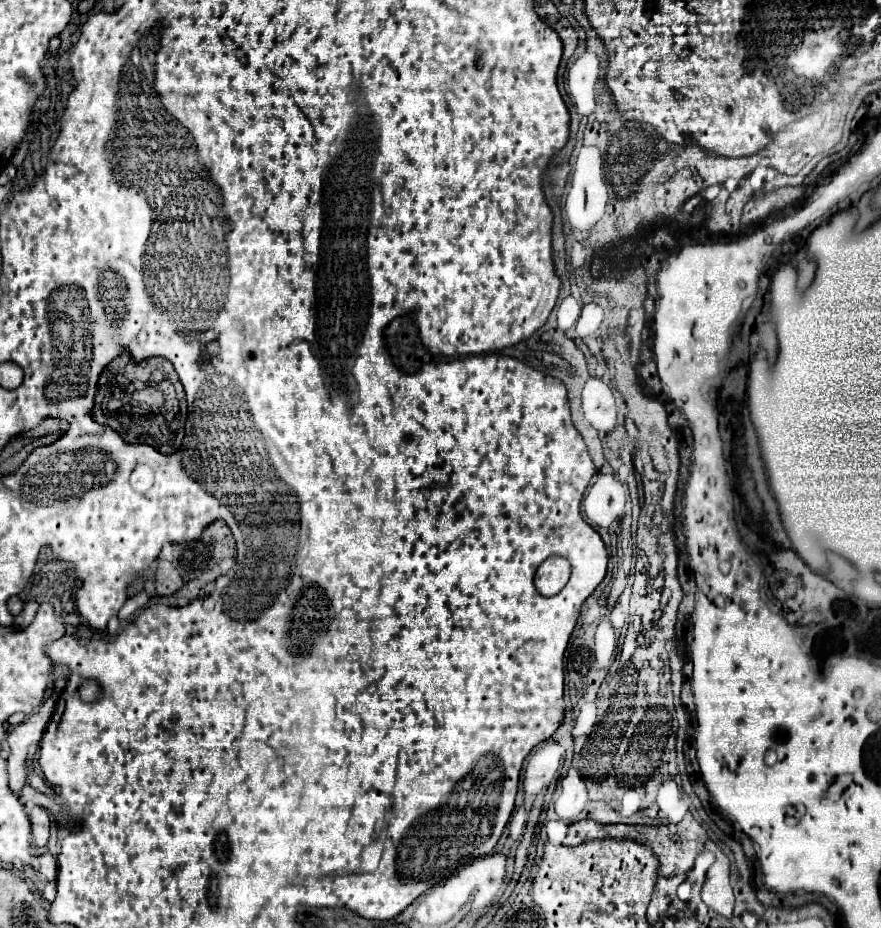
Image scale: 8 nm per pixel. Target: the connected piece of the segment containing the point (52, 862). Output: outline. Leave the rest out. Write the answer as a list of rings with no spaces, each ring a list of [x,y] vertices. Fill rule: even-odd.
[[[41,854],[39,856],[39,870],[41,870],[41,874],[49,880],[49,882],[55,882],[57,880],[57,858],[53,856],[53,854]]]

